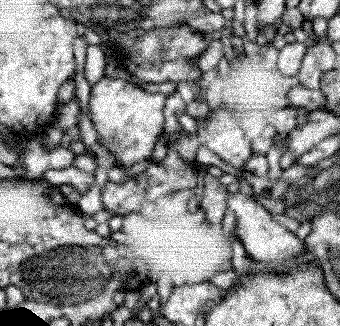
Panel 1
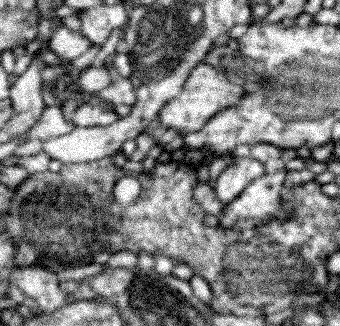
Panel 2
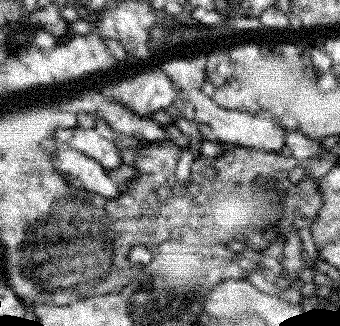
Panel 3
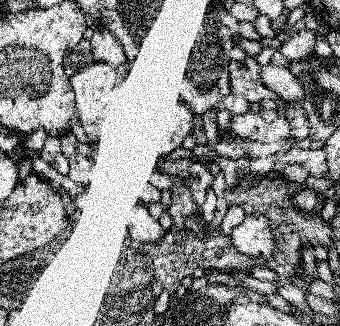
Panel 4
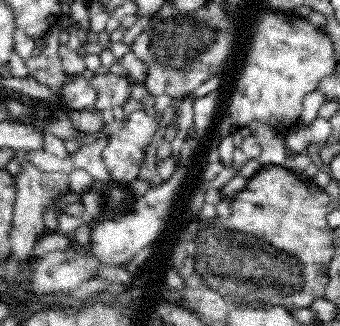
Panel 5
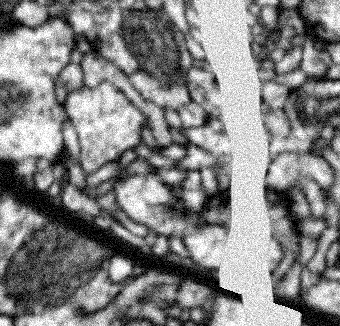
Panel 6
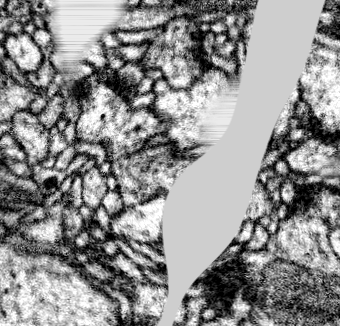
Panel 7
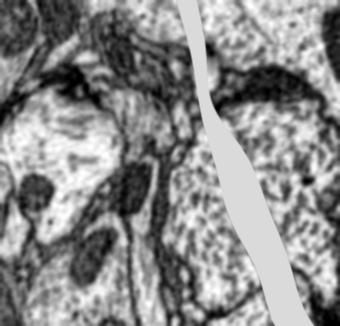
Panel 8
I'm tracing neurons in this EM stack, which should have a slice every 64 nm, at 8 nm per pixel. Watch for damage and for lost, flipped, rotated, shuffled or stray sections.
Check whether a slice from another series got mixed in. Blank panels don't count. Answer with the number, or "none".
8

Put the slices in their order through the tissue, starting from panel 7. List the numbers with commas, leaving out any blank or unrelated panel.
7, 1, 5, 6, 4, 3, 2

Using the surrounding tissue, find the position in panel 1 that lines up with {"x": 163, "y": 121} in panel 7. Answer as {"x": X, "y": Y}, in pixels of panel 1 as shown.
{"x": 153, "y": 133}

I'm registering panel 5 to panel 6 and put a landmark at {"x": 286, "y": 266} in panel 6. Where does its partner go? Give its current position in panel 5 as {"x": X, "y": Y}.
{"x": 94, "y": 248}

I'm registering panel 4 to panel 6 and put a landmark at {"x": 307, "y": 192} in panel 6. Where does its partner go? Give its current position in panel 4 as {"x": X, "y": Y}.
{"x": 298, "y": 178}

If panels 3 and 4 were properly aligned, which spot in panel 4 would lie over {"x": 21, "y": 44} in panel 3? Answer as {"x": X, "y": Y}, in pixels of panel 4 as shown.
{"x": 2, "y": 8}

